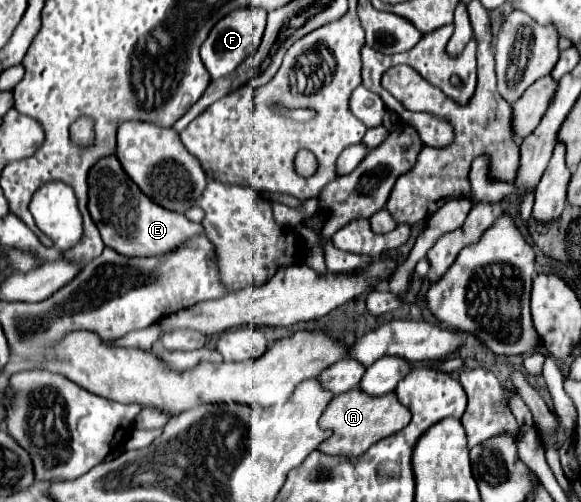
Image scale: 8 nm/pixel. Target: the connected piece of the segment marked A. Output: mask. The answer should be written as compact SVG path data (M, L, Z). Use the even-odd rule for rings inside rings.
M358 389L350 393L342 393L342 397L334 397L320 417L320 427L330 429L332 435L318 445L320 453L326 455L344 455L344 457L360 457L374 443L386 439L410 423L410 411L398 403L394 393L386 397L362 397Z

